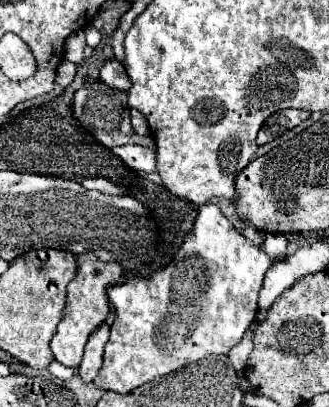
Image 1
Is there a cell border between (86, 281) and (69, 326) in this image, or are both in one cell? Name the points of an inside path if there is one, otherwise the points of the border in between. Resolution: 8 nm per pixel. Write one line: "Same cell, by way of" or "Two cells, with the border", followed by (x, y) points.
Same cell, by way of (86, 300), (68, 317)

